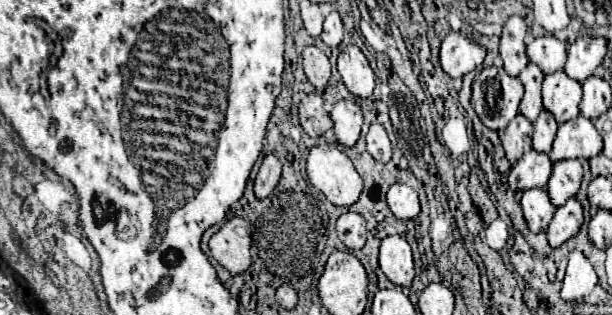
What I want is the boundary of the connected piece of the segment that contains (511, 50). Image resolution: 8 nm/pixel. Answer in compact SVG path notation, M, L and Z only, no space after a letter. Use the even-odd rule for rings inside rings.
M510 16L504 24L502 36L500 36L500 56L504 60L504 70L510 76L518 76L526 64L530 62L526 56L526 38L528 26L522 16Z

